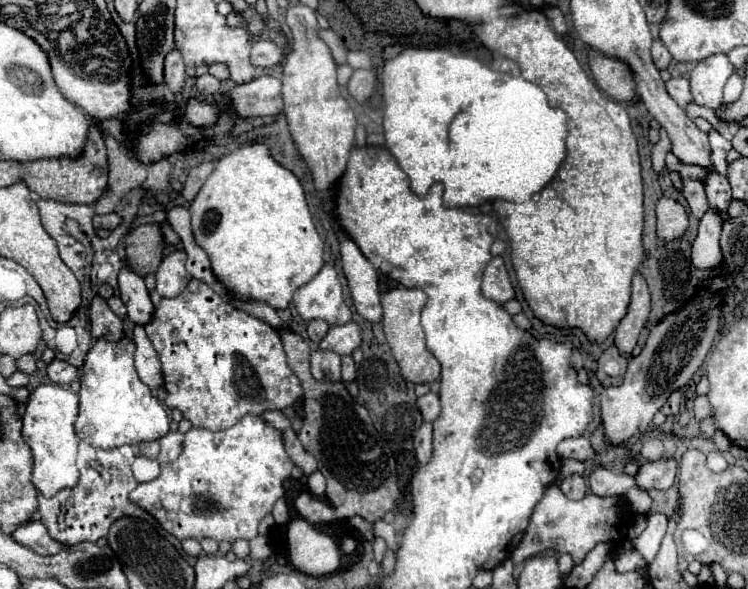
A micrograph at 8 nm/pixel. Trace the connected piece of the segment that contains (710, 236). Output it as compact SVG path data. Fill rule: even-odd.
M709 209L701 217L697 237L695 237L693 247L691 247L691 263L697 269L713 269L715 265L719 265L719 257L721 257L721 249L719 249L721 223L723 223L723 217L715 209Z

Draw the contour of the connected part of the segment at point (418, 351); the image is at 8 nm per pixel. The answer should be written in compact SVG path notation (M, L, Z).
M395 287L381 297L383 331L387 337L387 343L391 347L391 353L395 357L397 365L399 365L401 375L411 383L433 383L441 375L441 365L427 351L425 333L419 323L419 313L421 313L425 301L427 301L427 295L421 289L407 289L407 287Z

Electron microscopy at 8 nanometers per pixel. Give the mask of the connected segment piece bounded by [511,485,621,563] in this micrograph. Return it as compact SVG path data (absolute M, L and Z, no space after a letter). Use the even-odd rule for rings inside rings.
M551 485L547 489L547 493L543 495L543 499L539 501L539 505L535 507L535 511L531 515L531 523L533 523L531 531L527 531L527 537L519 543L519 547L511 555L511 559L515 563L523 563L525 559L529 559L533 555L543 553L545 547L555 549L557 553L569 553L569 555L573 555L575 561L579 561L579 557L585 557L591 551L591 545L595 545L595 541L615 541L615 543L621 541L615 497L587 495L579 501L571 501L561 493L561 489L557 485ZM545 529L549 533L547 543L545 543L545 535L543 535Z

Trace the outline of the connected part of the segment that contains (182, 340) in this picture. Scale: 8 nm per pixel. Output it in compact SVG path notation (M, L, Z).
M191 279L183 293L173 299L161 299L153 319L145 325L145 333L151 339L163 367L167 389L165 405L169 409L179 409L193 427L221 431L235 425L247 413L263 415L271 409L283 411L303 395L299 379L291 373L287 365L279 333L265 321L223 301L203 281Z

